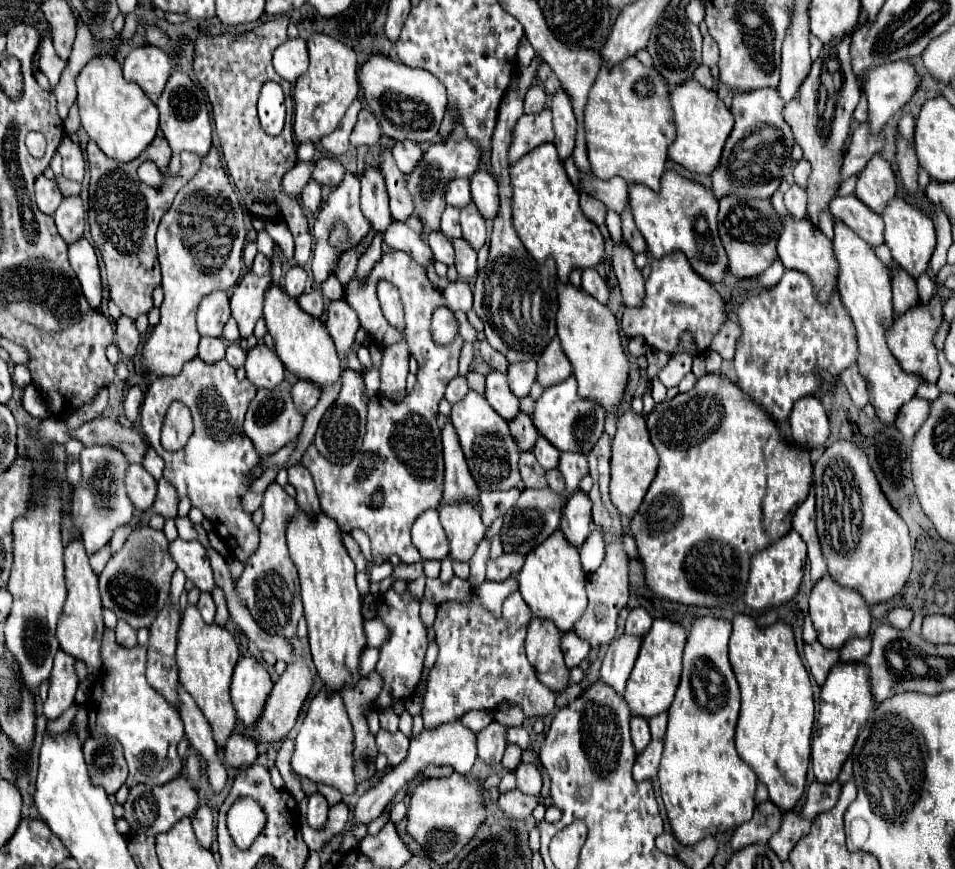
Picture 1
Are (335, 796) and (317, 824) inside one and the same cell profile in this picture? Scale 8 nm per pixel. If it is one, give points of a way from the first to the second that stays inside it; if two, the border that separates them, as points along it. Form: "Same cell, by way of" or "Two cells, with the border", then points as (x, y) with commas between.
Two cells, with the border (318, 792), (322, 794), (324, 798), (326, 798), (328, 804), (331, 807)

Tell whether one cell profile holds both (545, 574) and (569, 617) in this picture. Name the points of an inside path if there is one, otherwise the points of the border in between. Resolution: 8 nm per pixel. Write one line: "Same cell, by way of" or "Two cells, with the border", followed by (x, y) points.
Same cell, by way of (559, 596)

